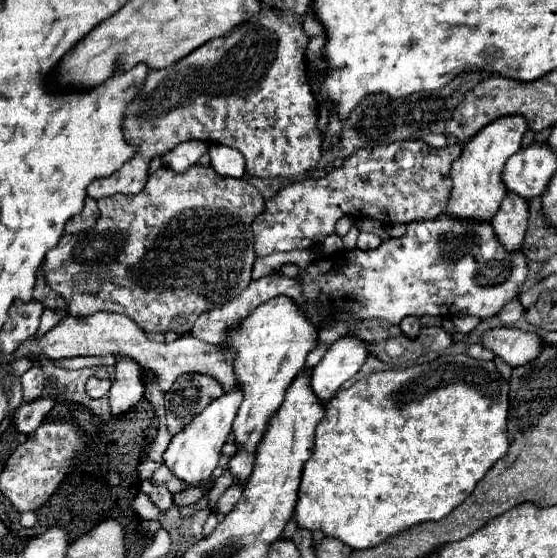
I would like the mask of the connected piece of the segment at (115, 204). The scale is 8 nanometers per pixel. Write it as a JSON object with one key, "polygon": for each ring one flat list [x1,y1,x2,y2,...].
{"polygon":[[193,165,189,167,185,173,175,173,169,167,159,167,155,173,151,173,145,189,137,195,111,195,111,197,103,197,97,201,99,205,99,219,97,219,97,229,91,227,89,231,81,231,75,235,63,235,59,239,59,243,47,251,45,261,43,261,43,273,45,273,45,283,59,295,65,299,67,303,67,311,69,315,77,315,77,317,87,317,93,315,97,311,111,311,111,313,121,313,127,315,129,319,133,319,145,333,167,333,167,331,175,331,177,335,185,335,191,331,191,325,195,323,195,319,221,303,227,303,229,299,237,297,251,281,251,267,255,261,255,251,253,251,253,233,251,233,251,223,253,219,263,211,265,207,265,199,263,195,257,191,257,187,253,187,247,179,231,179,231,177,221,177,215,173,213,167,203,167,203,165]]}

